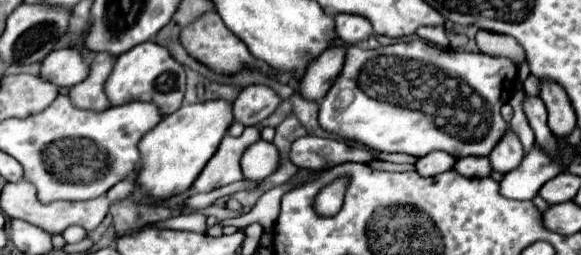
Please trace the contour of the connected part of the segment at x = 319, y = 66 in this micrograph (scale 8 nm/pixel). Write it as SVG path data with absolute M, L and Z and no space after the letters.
M326 49L306 69L308 73L302 77L298 91L310 101L320 101L324 93L328 93L328 85L332 85L332 81L340 75L342 65L344 49Z

